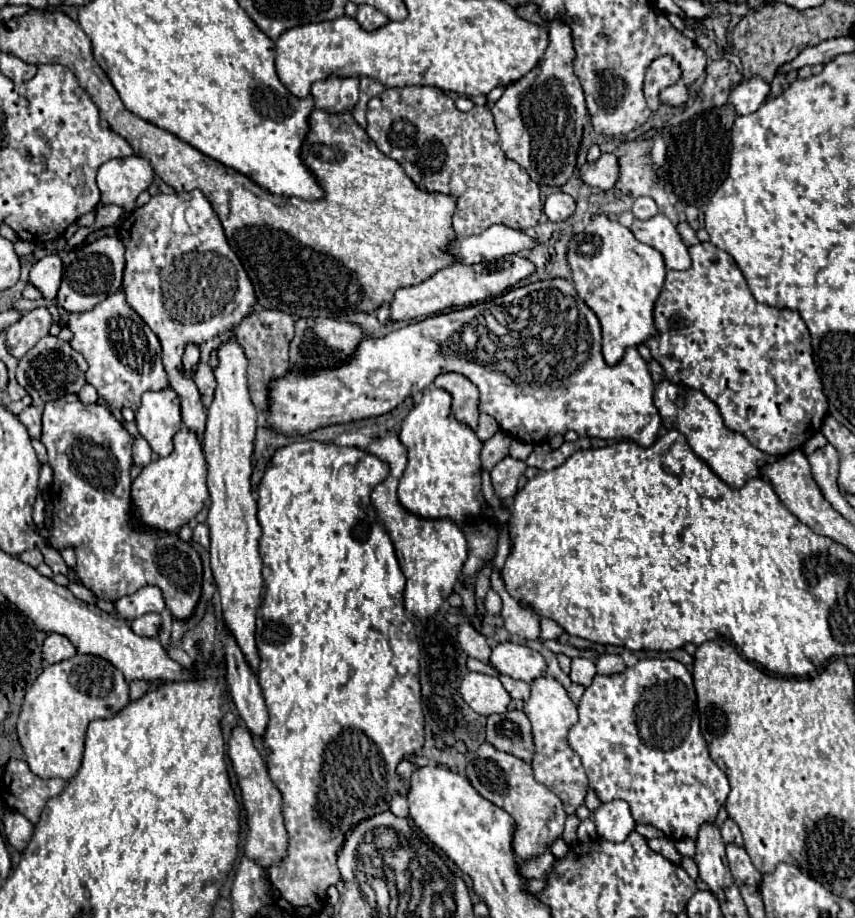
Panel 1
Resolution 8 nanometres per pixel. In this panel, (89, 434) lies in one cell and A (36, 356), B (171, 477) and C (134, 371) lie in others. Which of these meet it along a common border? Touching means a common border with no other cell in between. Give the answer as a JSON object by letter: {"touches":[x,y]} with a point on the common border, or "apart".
{"A":{"touches":[60,397]},"B":{"touches":[138,522]},"C":{"touches":[107,405]}}

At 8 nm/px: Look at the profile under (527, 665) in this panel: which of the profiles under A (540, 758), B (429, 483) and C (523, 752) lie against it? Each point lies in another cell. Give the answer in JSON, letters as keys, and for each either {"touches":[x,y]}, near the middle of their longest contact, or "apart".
{"A":{"touches":[536,678]},"B":"apart","C":"apart"}

